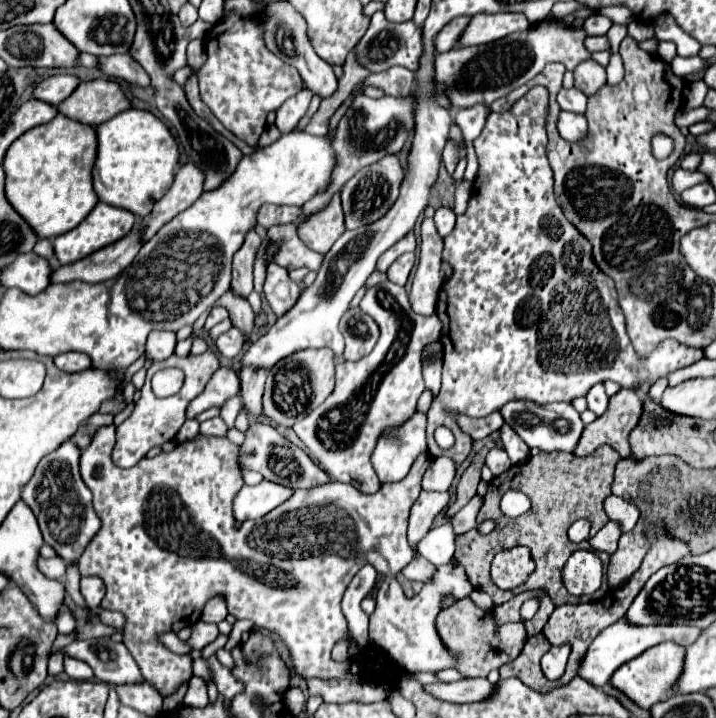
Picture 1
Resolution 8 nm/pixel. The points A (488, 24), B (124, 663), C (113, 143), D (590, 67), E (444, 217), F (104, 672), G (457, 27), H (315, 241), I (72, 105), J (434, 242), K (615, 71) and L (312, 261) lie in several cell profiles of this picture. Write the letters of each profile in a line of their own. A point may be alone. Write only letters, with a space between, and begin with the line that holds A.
A
B F
C
D
E
G
H
I
J
K
L

